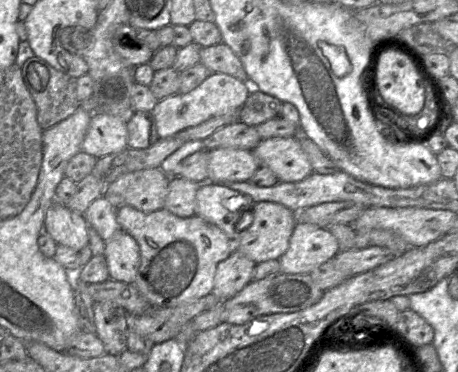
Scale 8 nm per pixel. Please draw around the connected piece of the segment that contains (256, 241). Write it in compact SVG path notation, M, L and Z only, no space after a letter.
M256 202L251 210L252 224L240 230L240 238L234 248L256 264L279 259L288 249L296 226L296 214L274 202Z

